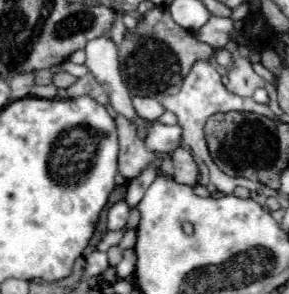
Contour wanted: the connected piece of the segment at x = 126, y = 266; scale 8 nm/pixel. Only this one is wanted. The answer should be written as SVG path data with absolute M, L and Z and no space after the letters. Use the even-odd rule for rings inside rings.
M125 250L123 260L117 266L117 276L129 278L133 272L135 272L135 250Z

